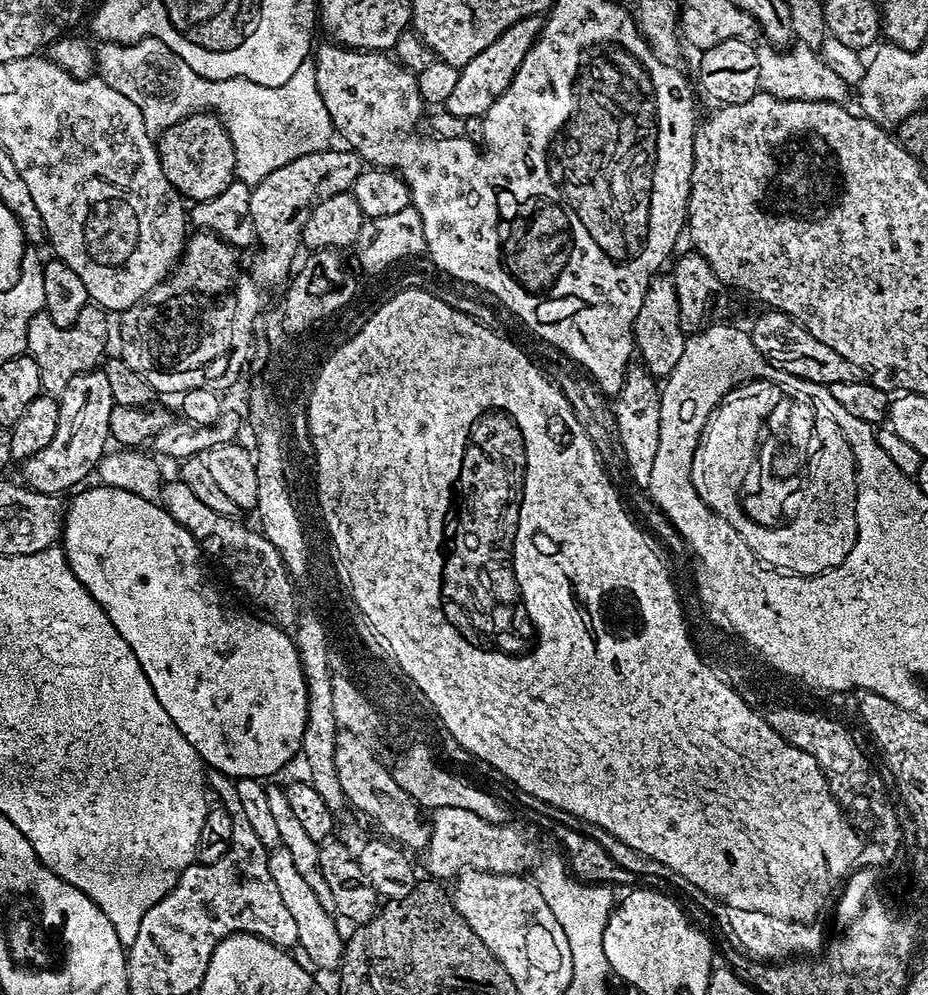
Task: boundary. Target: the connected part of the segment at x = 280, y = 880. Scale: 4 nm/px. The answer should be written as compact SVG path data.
M282 847L271 849L268 853L268 865L270 878L274 878L274 886L278 886L278 895L282 902L286 902L286 910L290 910L290 915L294 917L294 923L298 926L296 943L299 951L304 951L320 968L339 969L340 956L344 953L342 932L340 936L333 913L314 894L314 890L310 890L306 878L302 878L302 874L294 870L294 862L290 862L290 850Z

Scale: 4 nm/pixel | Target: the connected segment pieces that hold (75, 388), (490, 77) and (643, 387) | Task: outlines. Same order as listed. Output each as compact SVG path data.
M102 370L82 372L70 378L67 386L58 394L58 399L58 430L54 438L50 438L42 450L32 453L22 464L23 483L47 496L60 496L68 491L71 493L77 486L83 485L83 480L97 471L97 464L106 453L107 444L110 444L108 427L114 405L110 382L106 382Z
M525 16L524 19L509 26L497 40L490 42L490 46L486 46L482 54L470 58L470 62L466 62L466 66L460 69L454 91L442 105L443 111L450 113L451 116L483 117L495 100L504 93L506 86L510 86L514 74L518 74L518 66L522 66L532 43L540 35L541 27L540 16Z
M643 366L629 367L624 376L622 390L614 397L619 451L624 456L624 464L632 475L632 480L640 486L650 482L650 470L654 470L654 457L658 454L658 430L660 429L660 394L657 377L651 376Z

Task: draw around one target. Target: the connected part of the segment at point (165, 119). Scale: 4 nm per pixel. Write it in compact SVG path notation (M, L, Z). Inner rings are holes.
M135 40L132 44L101 43L95 49L95 71L99 79L106 82L118 94L124 94L131 98L148 96L142 100L144 114L144 126L149 134L159 134L164 129L177 124L182 118L192 116L196 112L215 114L226 125L228 138L232 143L234 158L236 159L235 179L241 180L246 185L257 184L266 178L278 166L286 166L286 162L293 160L295 156L310 154L311 152L323 152L333 143L334 129L330 122L330 116L326 114L326 108L322 98L316 89L316 69L311 63L305 62L298 66L294 78L290 82L282 82L282 86L258 86L246 78L230 78L229 80L206 80L202 76L196 76L185 64L176 59L176 55L162 42L157 40Z

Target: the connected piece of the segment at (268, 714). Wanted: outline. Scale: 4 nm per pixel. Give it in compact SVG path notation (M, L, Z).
M85 487L80 490L85 490L85 492L77 491L71 497L73 500L67 501L62 529L64 557L68 559L70 570L74 570L78 582L82 582L82 586L86 586L86 590L92 595L94 602L98 602L98 606L102 606L102 610L110 618L110 622L114 622L118 634L122 634L122 638L126 638L130 650L134 650L134 658L138 658L138 666L142 666L158 702L162 702L162 710L166 710L169 724L175 726L176 731L182 734L182 738L192 744L193 753L199 756L201 761L213 772L221 772L233 778L241 776L265 778L264 776L274 775L279 768L287 769L293 758L296 757L296 751L300 748L306 726L306 710L308 709L304 667L296 649L295 639L291 635L287 636L276 625L279 623L273 622L271 619L259 620L258 617L251 616L248 612L240 613L235 612L232 608L227 608L223 598L220 597L219 590L211 588L204 581L204 568L200 565L202 549L198 541L192 537L190 530L181 526L155 499L147 500L124 489L97 487Z

